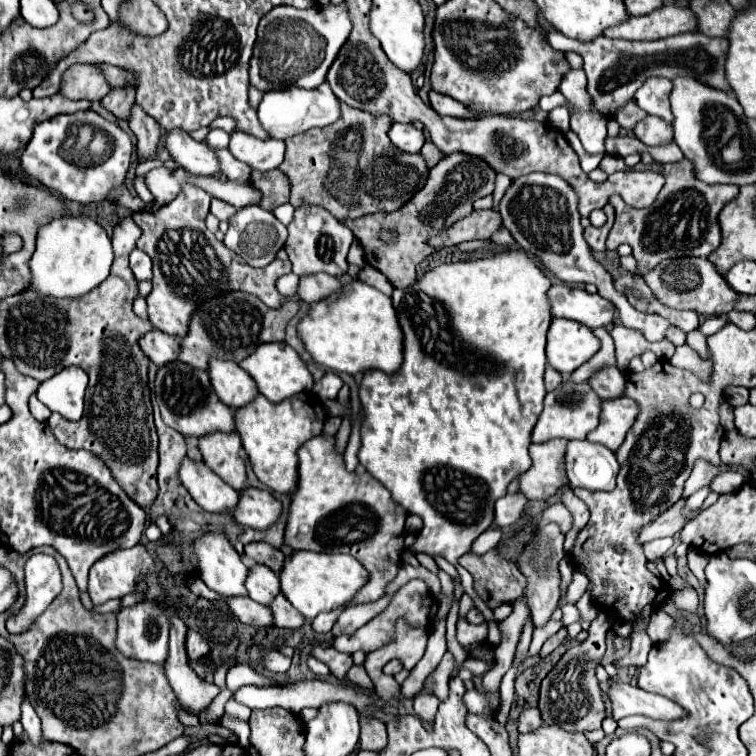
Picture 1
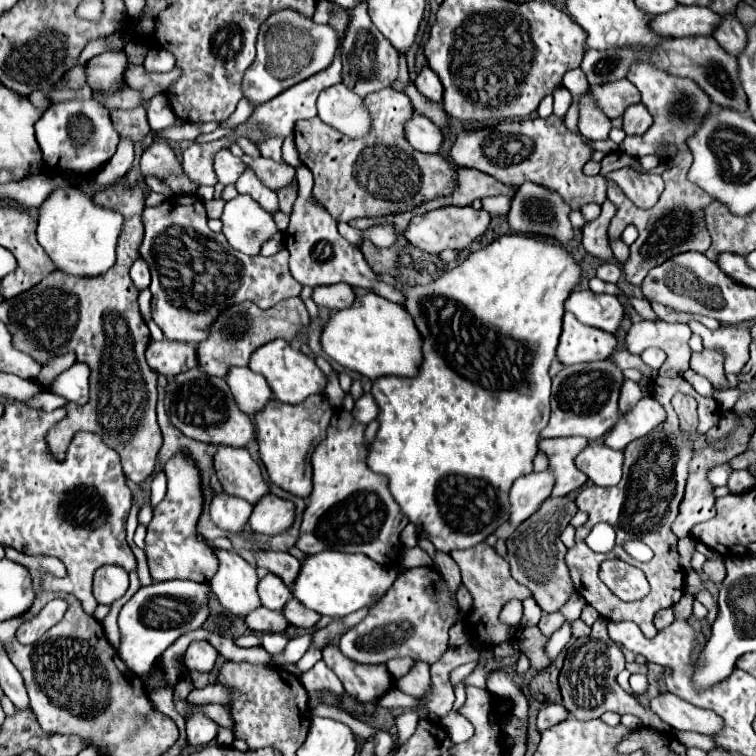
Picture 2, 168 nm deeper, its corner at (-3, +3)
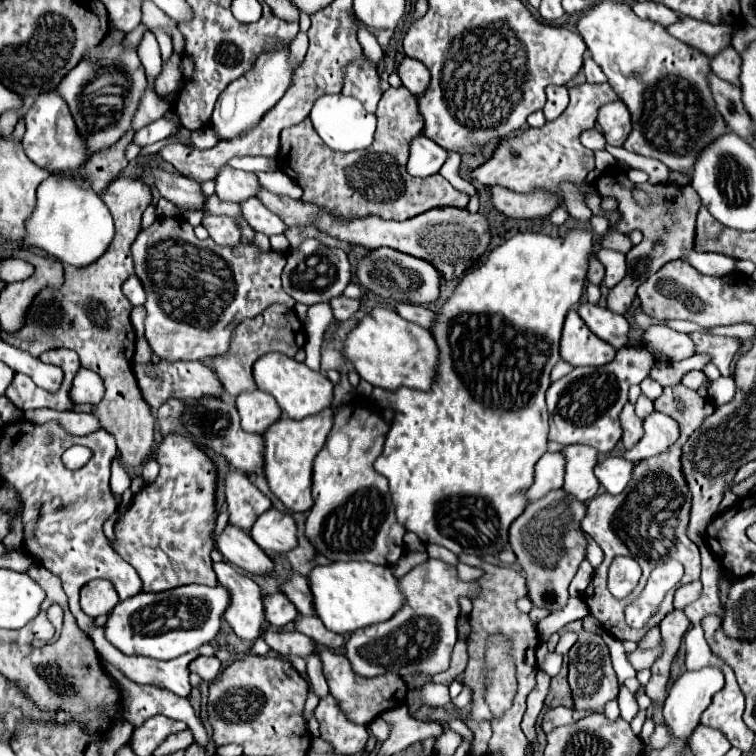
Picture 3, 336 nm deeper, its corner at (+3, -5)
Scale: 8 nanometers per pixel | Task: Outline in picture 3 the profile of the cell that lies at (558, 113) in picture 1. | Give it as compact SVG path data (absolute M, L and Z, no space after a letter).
M550 85L550 87L546 87L546 95L548 95L548 101L542 111L546 115L546 121L554 121L568 105L568 89Z

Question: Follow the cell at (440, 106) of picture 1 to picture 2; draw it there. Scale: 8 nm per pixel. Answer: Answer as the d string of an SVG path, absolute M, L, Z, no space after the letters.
M424 67L424 69L418 73L414 85L416 85L416 89L418 89L424 97L428 97L430 101L434 101L434 103L442 103L444 87L442 87L438 75L436 75L430 67Z

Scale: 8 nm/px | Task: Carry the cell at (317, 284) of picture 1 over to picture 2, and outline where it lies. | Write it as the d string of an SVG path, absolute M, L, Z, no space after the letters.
M336 283L336 285L318 285L314 287L312 299L318 307L328 307L332 311L338 311L340 307L350 307L354 299L354 289L348 283Z

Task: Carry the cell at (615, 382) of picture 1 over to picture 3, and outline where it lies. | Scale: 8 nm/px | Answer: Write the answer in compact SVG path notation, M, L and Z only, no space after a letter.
M626 403L626 407L622 409L620 423L622 423L622 429L624 429L622 443L624 443L626 449L632 449L632 447L642 439L642 435L644 435L642 419L636 417L636 413L634 413L634 405L632 405L632 403Z

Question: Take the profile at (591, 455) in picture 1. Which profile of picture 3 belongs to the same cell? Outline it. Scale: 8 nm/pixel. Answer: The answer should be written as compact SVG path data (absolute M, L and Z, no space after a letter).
M608 457L608 459L598 463L596 475L598 475L598 481L606 487L608 493L618 495L630 483L632 469L634 469L632 461L628 461L624 457Z

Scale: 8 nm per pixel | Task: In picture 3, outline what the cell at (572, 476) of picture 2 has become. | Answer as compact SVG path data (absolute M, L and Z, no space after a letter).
M568 445L562 449L566 455L566 479L564 491L574 495L580 501L590 501L598 495L600 483L594 475L594 467L598 463L598 451L588 445Z

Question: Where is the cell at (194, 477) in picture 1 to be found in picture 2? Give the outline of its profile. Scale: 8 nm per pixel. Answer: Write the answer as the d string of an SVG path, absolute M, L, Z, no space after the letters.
M224 489L212 491L210 517L220 529L228 533L242 533L250 513L252 513L252 505L242 497L230 495Z

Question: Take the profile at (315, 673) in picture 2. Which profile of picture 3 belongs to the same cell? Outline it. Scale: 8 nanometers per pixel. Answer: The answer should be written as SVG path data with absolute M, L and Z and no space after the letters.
M332 695L320 699L316 707L316 719L320 723L320 737L332 743L336 751L364 751L368 729L364 725L350 723L346 715L338 711Z

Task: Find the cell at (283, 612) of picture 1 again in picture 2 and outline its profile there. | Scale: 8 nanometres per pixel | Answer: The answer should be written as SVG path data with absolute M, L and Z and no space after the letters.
M290 599L284 609L282 609L282 615L286 617L286 621L294 627L302 627L302 629L312 629L320 615L316 615L316 611L308 611L302 603L296 603L296 599Z

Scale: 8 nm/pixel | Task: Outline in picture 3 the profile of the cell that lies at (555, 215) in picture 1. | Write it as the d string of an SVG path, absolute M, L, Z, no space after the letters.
M600 249L600 261L606 267L604 287L610 289L610 287L618 285L626 275L626 255L612 251L612 249Z

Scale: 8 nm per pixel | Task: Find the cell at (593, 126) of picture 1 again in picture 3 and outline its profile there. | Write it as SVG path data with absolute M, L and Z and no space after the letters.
M588 129L588 131L584 131L584 133L580 135L580 141L582 141L584 147L588 147L588 149L592 149L592 151L606 147L606 139L604 139L604 135L602 135L598 129Z

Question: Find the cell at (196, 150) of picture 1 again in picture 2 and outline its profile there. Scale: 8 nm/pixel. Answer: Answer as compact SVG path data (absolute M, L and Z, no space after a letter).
M222 149L214 155L214 171L216 177L222 185L230 185L236 183L236 179L240 177L240 171L244 171L244 163L240 157L234 157L228 149Z

